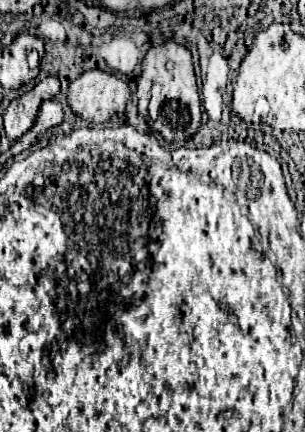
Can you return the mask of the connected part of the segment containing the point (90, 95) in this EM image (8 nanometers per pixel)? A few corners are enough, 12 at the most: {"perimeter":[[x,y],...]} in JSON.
{"perimeter":[[88,70],[66,100],[100,124],[124,112],[130,88],[112,72]]}

